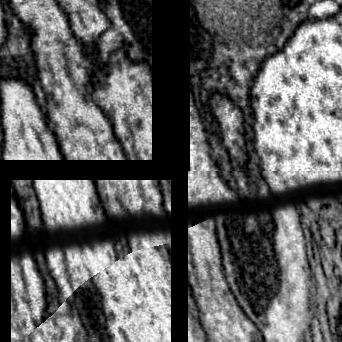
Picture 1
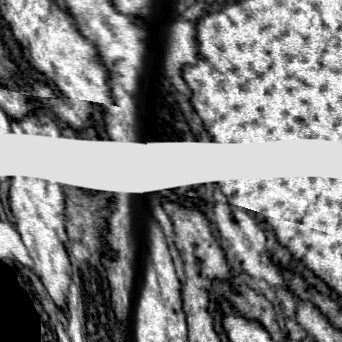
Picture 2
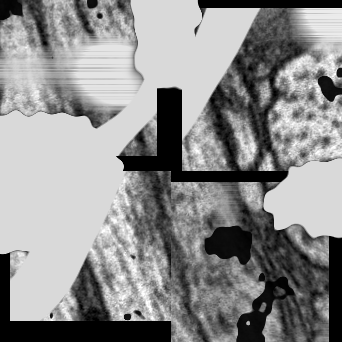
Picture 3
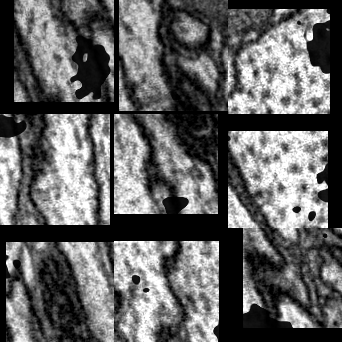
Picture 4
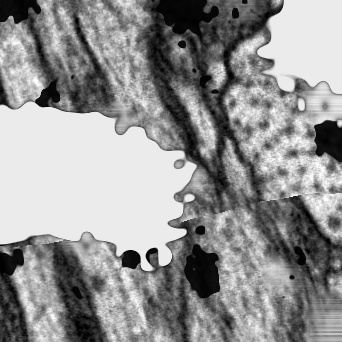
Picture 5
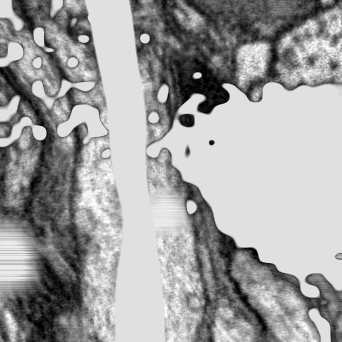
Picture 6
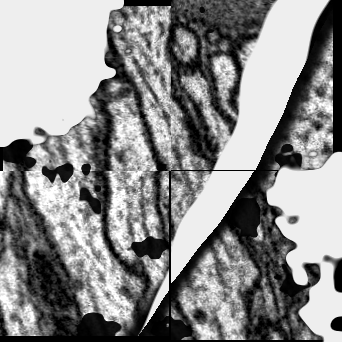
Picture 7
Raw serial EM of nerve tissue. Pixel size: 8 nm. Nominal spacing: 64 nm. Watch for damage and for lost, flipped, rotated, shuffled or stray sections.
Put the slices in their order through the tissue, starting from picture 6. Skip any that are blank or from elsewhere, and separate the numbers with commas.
6, 2, 4, 7, 5, 3, 1

